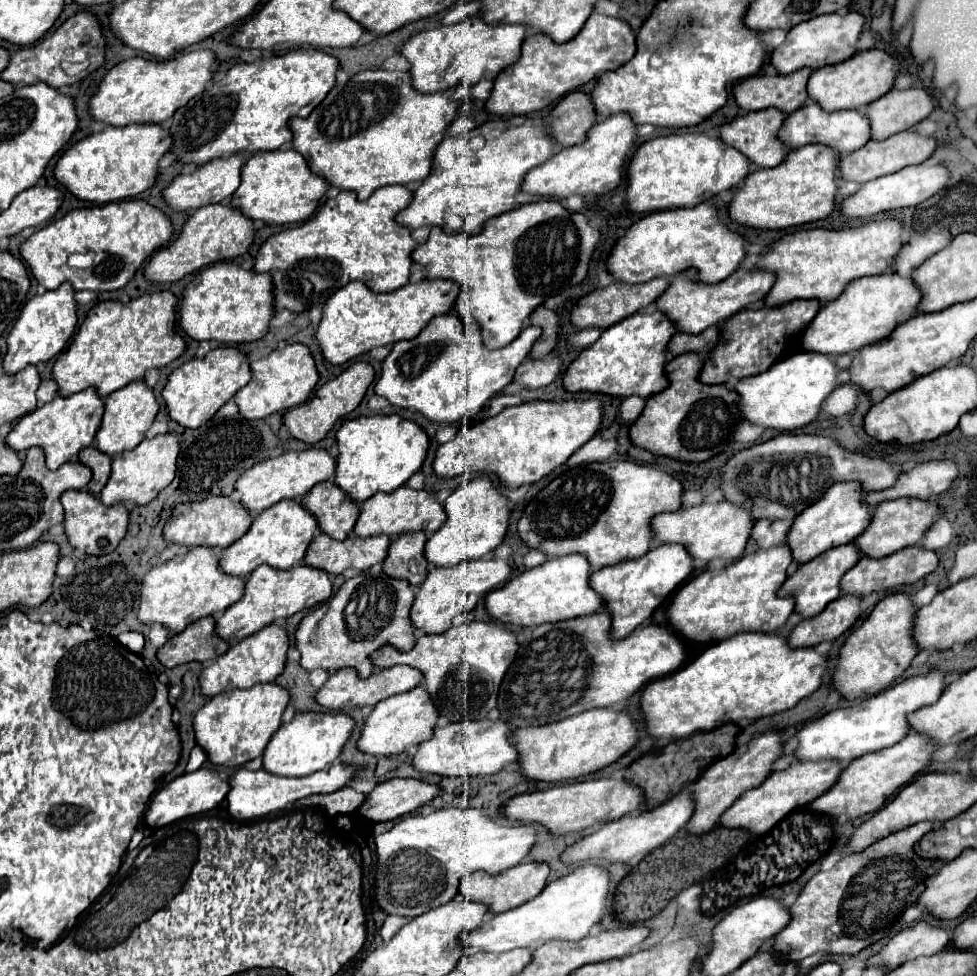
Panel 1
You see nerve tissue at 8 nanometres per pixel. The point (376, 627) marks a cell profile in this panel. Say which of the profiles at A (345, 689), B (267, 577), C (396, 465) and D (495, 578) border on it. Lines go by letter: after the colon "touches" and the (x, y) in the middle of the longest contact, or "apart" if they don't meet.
A: touches (355, 672)
B: touches (322, 602)
C: apart
D: touches (408, 612)

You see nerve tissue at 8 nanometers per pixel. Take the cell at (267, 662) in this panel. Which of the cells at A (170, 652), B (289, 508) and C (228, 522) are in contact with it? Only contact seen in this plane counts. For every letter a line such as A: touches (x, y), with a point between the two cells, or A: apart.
A: touches (218, 656)
B: apart
C: apart

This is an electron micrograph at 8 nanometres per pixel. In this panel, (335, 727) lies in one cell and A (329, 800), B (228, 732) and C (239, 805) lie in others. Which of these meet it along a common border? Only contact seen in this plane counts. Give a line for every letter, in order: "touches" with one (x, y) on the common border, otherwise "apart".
A: apart
B: touches (270, 740)
C: touches (297, 776)

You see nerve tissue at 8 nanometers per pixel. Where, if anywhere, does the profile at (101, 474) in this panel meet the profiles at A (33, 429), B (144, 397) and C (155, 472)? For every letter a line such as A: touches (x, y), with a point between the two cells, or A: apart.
A: touches (81, 450)
B: touches (101, 451)
C: touches (108, 477)

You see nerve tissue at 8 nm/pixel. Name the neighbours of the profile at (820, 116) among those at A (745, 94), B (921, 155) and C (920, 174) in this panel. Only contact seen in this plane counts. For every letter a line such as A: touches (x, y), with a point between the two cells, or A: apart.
A: touches (794, 110)
B: touches (854, 150)
C: apart

